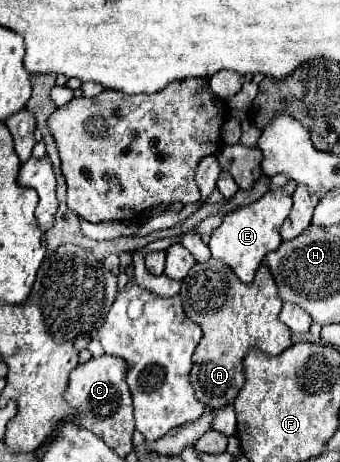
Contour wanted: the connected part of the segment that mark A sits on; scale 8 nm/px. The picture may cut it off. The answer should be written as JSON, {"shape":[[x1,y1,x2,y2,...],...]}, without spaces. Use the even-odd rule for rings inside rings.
{"shape":[[221,261,195,263,181,283,181,299,185,315,203,329,203,339,193,353,191,383,197,399,209,409,219,409,235,401,245,383,243,359,249,349,279,355,291,347,291,331,279,321,283,301,267,265,257,269,251,283,241,283,233,269]]}

